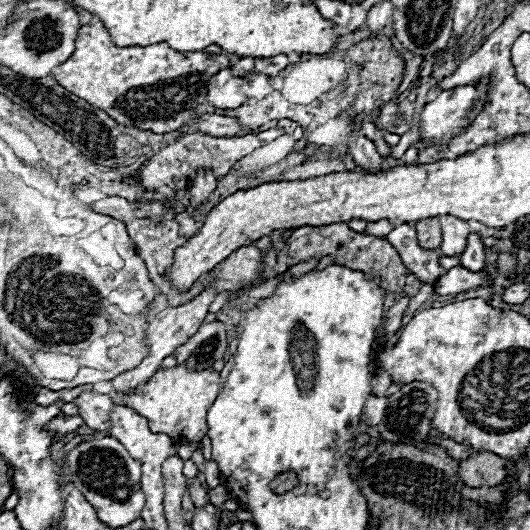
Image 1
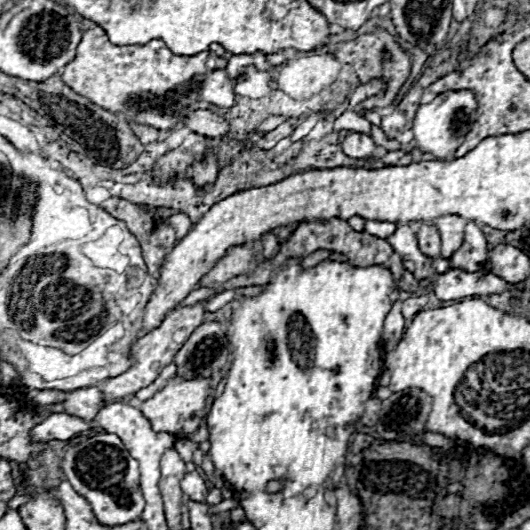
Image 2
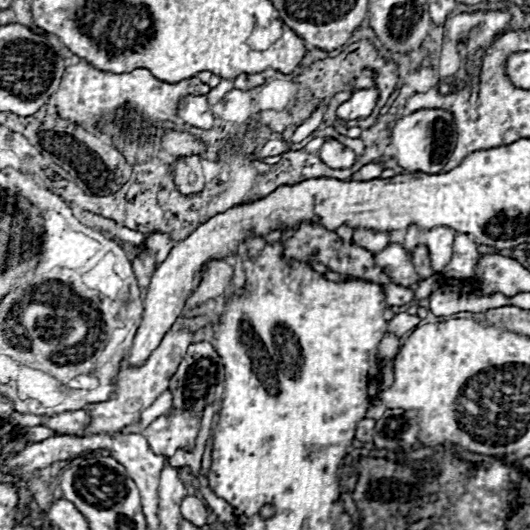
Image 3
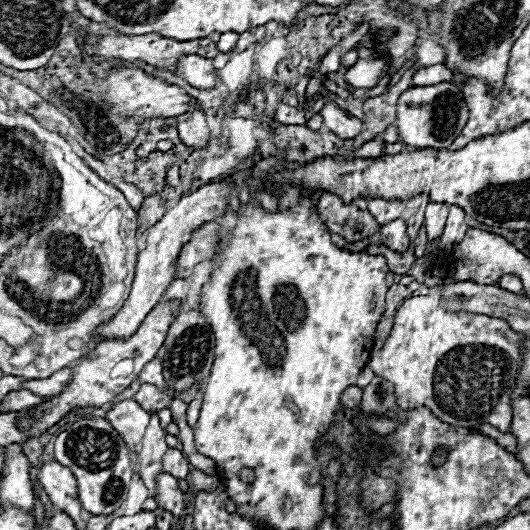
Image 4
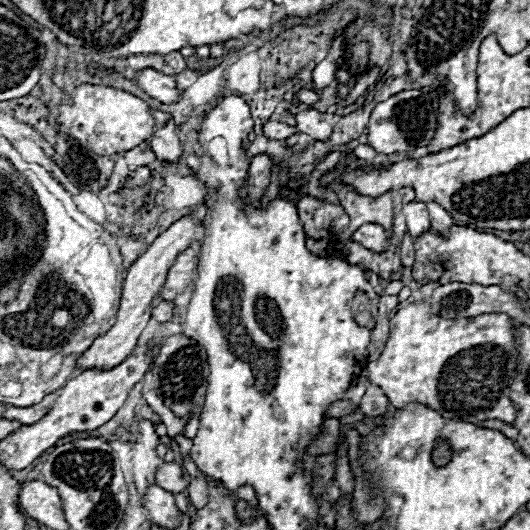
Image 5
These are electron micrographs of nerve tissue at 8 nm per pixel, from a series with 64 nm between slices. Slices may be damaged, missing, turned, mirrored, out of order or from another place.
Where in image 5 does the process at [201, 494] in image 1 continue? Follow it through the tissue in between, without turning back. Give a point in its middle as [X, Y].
[170, 476]

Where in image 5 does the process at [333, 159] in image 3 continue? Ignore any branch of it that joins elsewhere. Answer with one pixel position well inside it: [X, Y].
[311, 122]

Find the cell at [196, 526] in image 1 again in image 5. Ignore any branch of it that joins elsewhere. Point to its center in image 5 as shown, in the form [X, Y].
[160, 507]

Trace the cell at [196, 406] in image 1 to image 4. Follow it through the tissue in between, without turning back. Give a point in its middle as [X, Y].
[149, 398]

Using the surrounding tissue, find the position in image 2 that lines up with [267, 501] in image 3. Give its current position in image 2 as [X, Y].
[267, 479]

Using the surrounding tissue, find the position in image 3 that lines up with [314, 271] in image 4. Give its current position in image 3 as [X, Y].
[303, 305]

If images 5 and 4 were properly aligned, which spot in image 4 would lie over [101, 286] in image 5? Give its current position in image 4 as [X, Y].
[115, 258]

